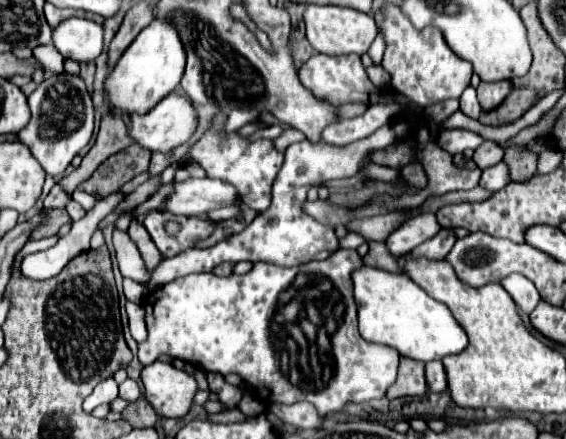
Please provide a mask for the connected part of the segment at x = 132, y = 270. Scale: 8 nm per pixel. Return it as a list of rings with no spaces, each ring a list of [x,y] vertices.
[[[117,226],[113,230],[113,246],[115,246],[115,252],[117,252],[117,262],[119,262],[121,274],[133,278],[139,284],[147,284],[149,278],[151,278],[151,272],[145,270],[135,242],[129,240],[127,232],[119,230]]]

